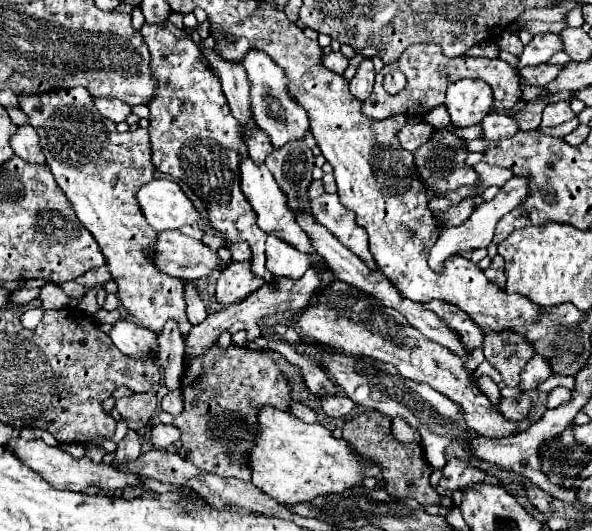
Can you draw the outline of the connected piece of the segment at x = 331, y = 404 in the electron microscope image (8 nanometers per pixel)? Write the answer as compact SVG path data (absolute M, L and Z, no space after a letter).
M325 395L321 399L321 405L323 405L323 411L329 415L329 417L343 417L343 415L349 415L355 407L355 403L345 397L345 395Z

